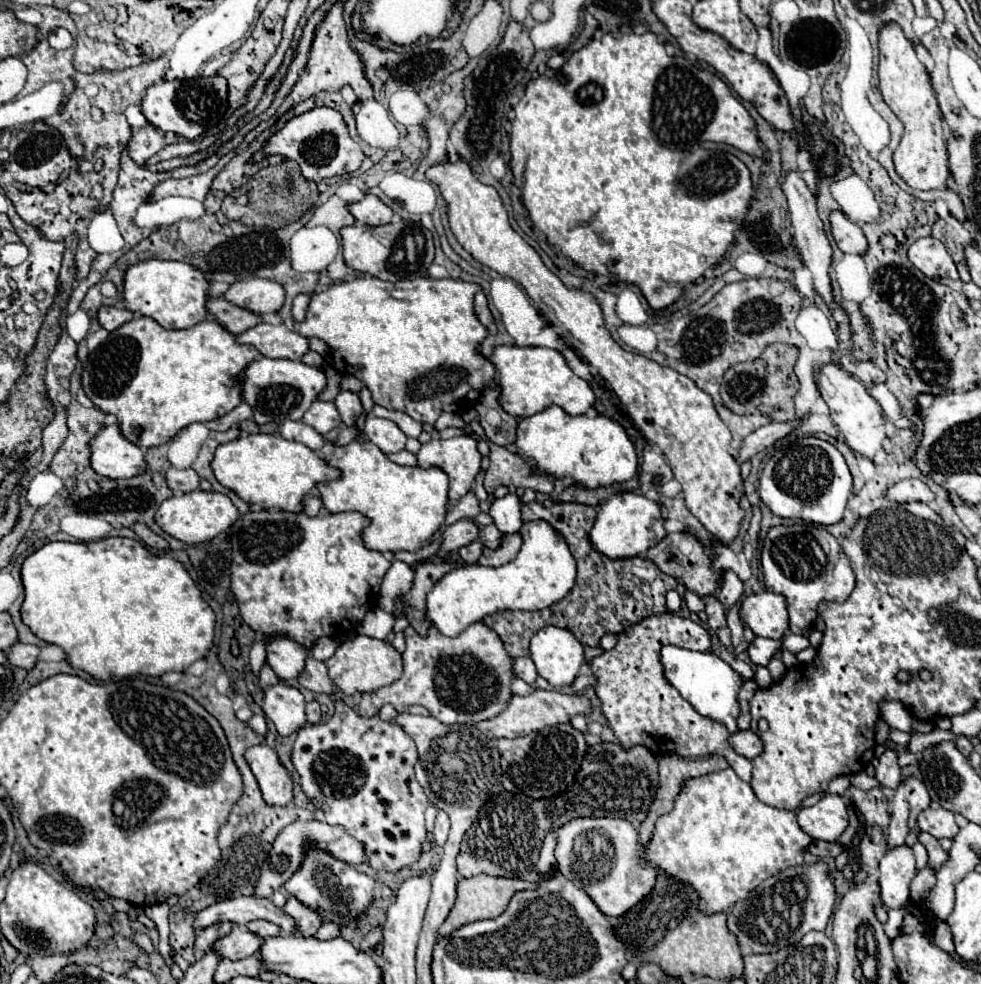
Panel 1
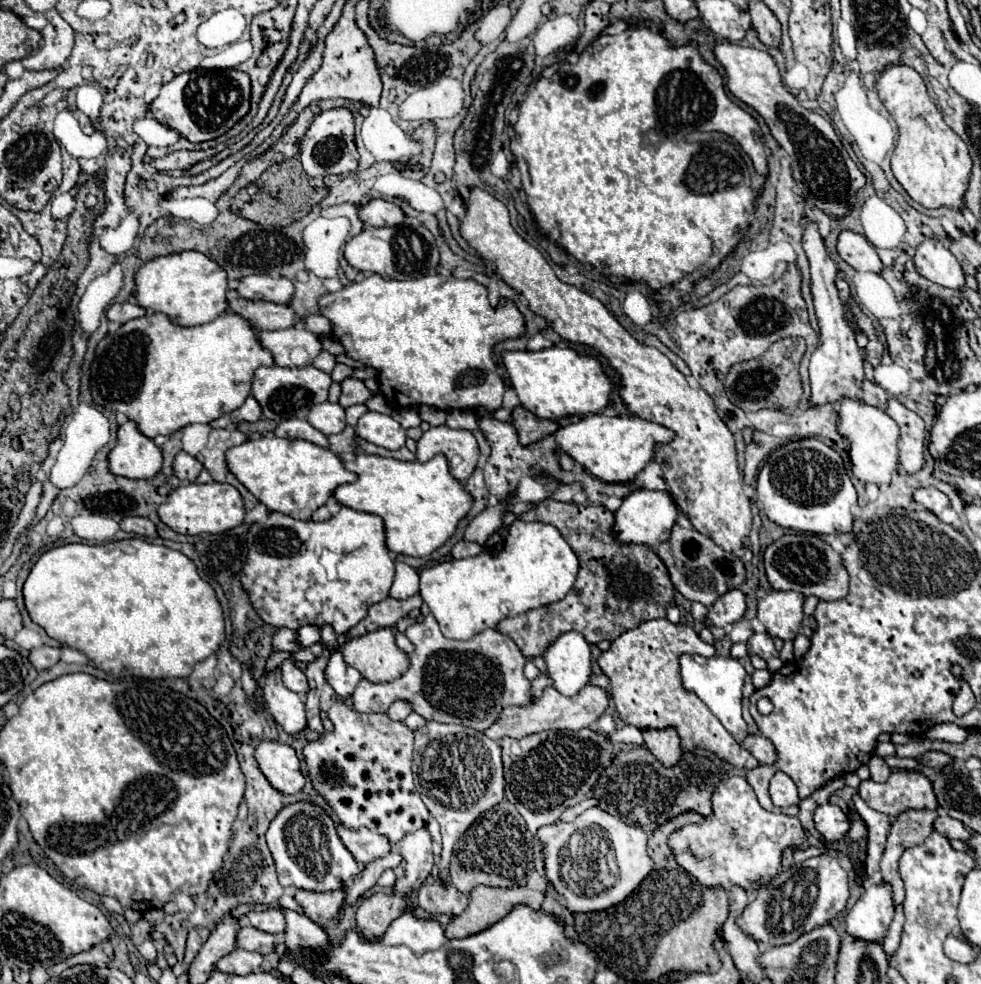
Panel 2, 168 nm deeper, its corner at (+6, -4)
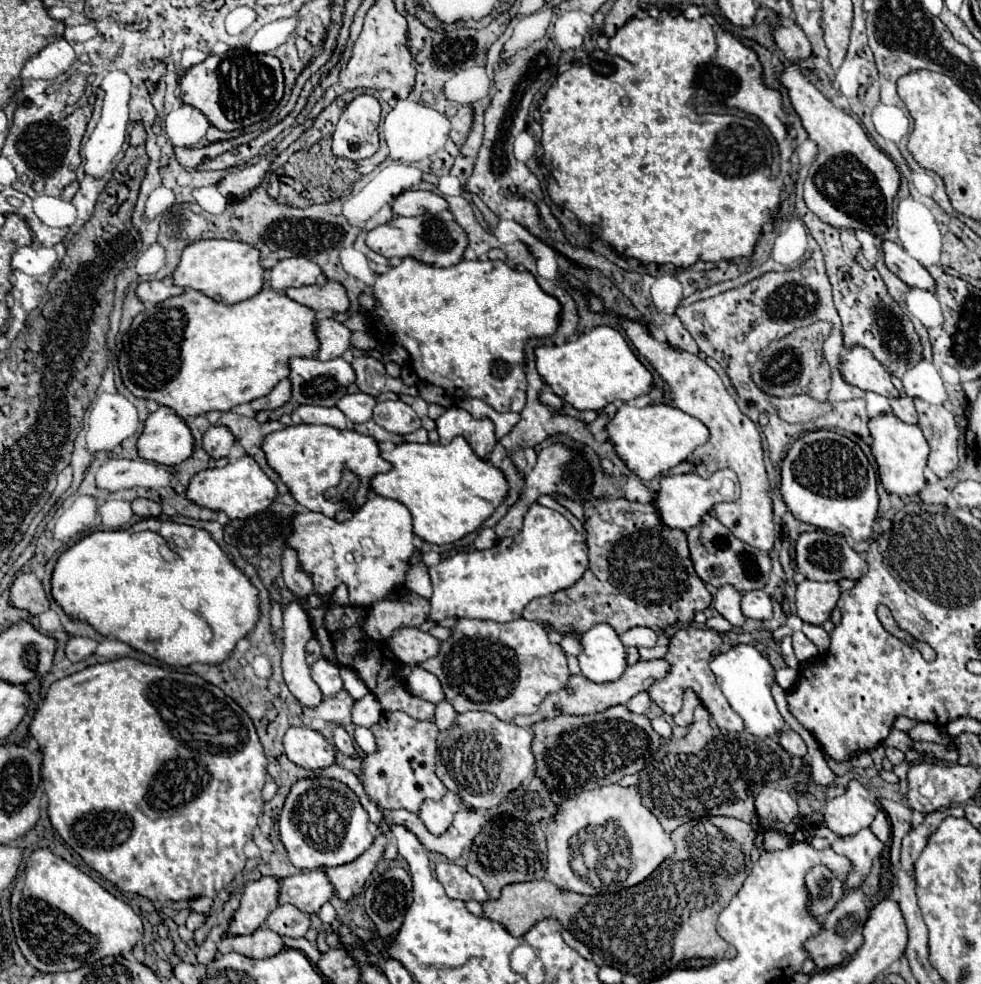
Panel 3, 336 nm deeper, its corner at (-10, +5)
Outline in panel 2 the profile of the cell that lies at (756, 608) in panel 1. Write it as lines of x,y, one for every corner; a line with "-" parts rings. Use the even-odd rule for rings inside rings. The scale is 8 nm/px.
768,592
766,598
762,598
758,602
758,620
766,626
768,634
770,636
780,636
782,640
794,640
796,634
800,632
800,626
802,626
802,620
804,620
804,612
802,612
802,606
804,606
804,596
800,592

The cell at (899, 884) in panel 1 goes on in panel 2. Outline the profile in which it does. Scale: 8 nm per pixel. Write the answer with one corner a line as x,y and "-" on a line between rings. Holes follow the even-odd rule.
888,884
872,886
864,890
864,896
860,896
860,900
850,908
844,930
856,940
882,944
892,918
894,904
892,894
888,892

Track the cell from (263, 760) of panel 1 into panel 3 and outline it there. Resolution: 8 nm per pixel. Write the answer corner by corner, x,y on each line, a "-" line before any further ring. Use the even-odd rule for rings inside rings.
290,727
284,735
284,751
298,767
318,771
334,763
334,747
316,731

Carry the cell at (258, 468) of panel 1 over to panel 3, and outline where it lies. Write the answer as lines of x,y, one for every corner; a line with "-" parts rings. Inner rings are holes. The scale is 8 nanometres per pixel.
292,425
280,431
274,431
266,435
262,441
262,451
266,455
268,465
278,473
282,483
288,487
290,495
294,497
296,503
310,511
318,511
326,517
334,517
340,509
352,507
358,509
366,501
366,493
370,491
370,479
378,473
390,471
390,463
380,457
378,443
368,437
360,435
356,431
346,431
346,429
336,429
330,425
-
344,469
352,471
358,479
358,491
350,501
328,501
324,497
324,491
330,487
336,487
342,479
-
314,491
318,497
310,497
308,493

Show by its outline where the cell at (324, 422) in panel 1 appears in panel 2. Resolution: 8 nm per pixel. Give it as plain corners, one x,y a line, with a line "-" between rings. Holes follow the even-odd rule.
322,402
314,404
308,418
306,418
314,428
320,428
326,436
338,434
346,428
346,418
344,418
344,408
340,404
332,402

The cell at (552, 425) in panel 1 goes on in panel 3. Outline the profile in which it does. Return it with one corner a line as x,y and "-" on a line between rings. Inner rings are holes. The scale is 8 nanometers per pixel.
620,403
614,419
606,425
606,433
618,457
642,481
654,479
660,473
672,469
674,465
686,461
686,457
698,445
704,445
708,441
708,429
702,421
672,405
662,405
662,403
644,409
638,409
632,403

